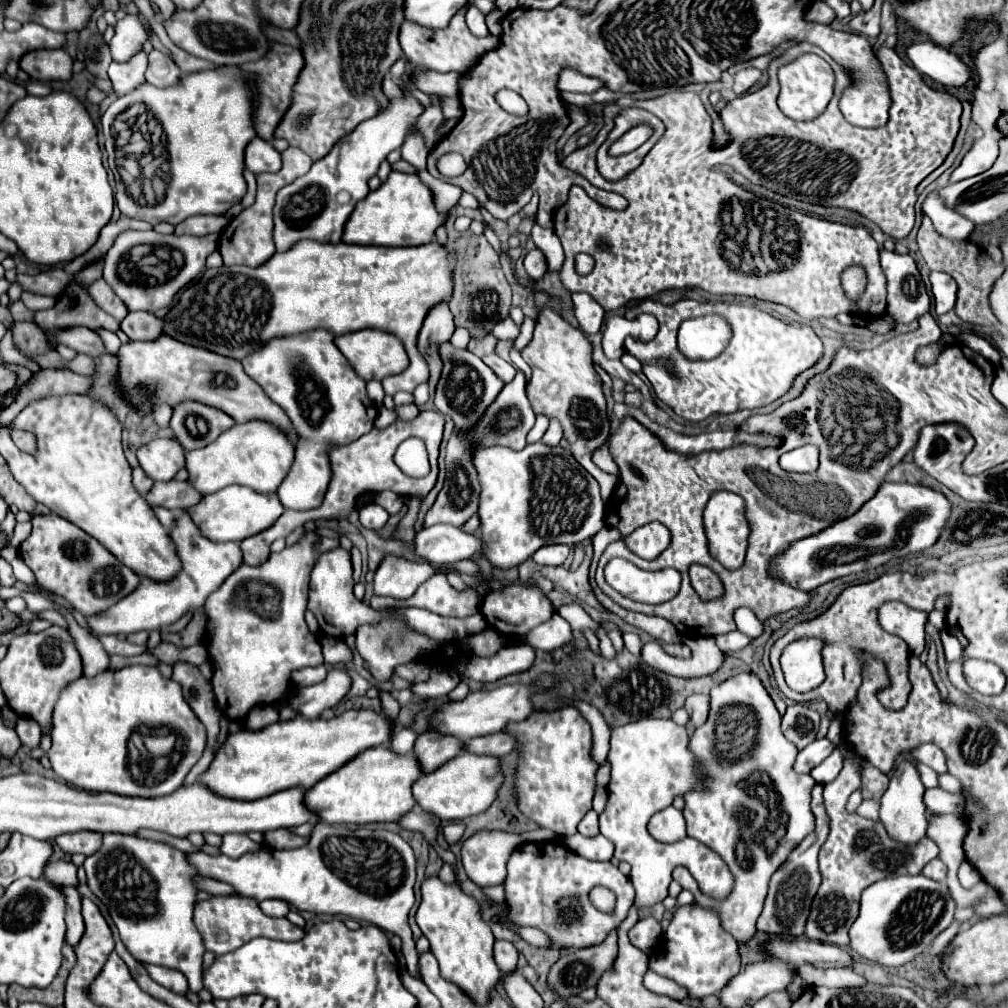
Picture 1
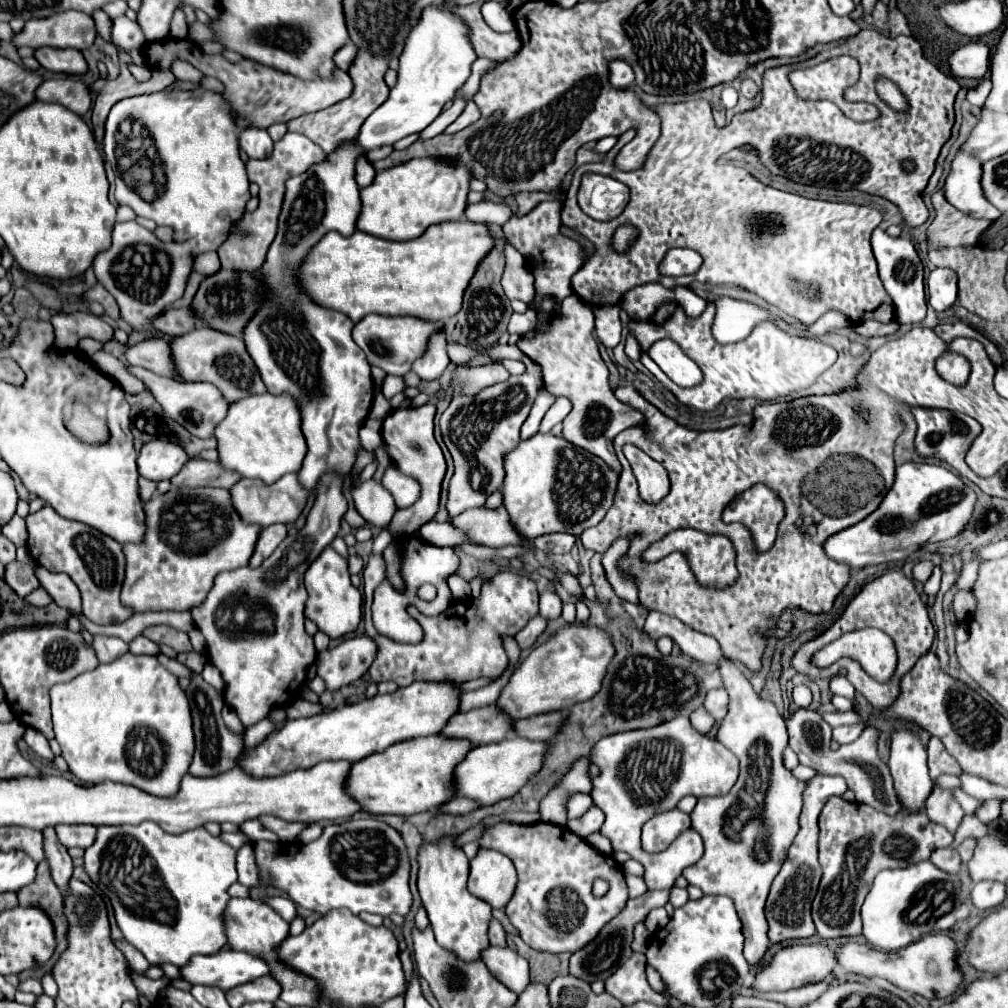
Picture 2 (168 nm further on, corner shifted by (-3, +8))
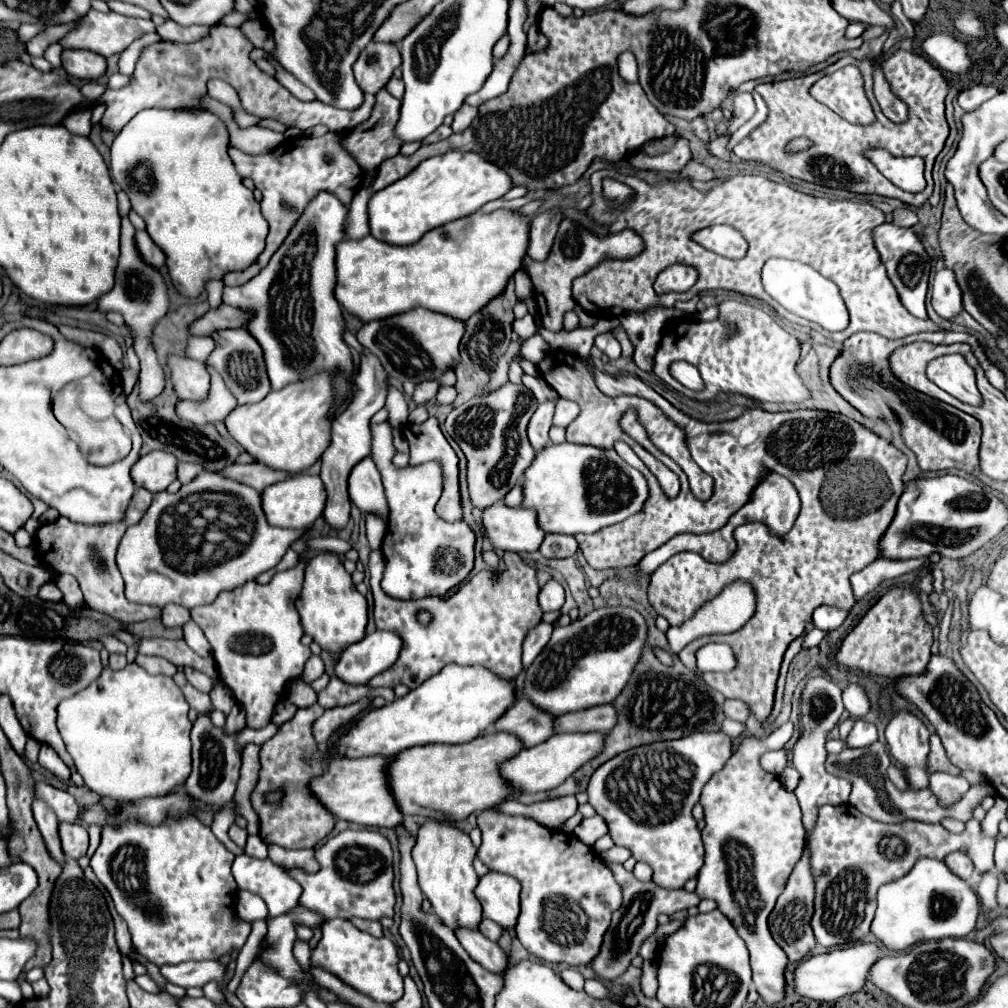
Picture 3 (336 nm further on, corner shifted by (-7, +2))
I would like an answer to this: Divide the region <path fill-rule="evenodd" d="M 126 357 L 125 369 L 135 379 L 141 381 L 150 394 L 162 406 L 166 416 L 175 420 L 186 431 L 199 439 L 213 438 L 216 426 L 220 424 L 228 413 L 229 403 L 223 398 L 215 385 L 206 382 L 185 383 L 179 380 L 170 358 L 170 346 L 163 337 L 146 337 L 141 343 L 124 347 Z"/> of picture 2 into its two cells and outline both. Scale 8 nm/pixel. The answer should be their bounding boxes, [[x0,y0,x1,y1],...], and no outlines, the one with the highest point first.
[[124,336,179,380],[126,365,229,439]]

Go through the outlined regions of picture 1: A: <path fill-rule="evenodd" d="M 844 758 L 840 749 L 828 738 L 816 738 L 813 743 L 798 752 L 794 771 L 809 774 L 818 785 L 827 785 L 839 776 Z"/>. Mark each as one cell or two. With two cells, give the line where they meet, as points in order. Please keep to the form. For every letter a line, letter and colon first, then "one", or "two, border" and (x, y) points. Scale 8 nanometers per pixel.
A: two, border (836, 746), (822, 760), (809, 773)

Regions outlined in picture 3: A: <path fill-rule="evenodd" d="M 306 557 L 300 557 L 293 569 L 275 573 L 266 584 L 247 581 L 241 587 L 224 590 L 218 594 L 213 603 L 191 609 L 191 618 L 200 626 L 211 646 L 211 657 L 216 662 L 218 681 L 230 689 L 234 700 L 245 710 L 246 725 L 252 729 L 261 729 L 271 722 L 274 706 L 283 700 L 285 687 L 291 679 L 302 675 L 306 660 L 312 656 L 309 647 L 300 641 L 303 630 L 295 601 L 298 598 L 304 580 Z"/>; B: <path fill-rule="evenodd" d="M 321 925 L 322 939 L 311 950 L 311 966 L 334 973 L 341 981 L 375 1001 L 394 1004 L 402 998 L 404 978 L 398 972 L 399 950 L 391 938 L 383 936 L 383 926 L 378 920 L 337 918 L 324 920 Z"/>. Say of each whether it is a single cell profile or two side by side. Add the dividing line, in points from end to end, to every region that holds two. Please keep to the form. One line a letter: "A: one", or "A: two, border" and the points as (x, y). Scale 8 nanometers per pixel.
A: one
B: two, border (351, 920), (361, 930), (376, 937), (382, 936)

